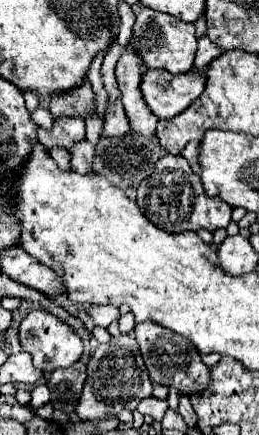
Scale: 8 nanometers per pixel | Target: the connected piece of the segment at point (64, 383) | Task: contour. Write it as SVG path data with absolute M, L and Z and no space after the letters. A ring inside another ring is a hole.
M76 362L70 368L60 368L50 374L50 380L46 386L52 392L52 406L60 412L72 414L76 410L78 398L82 394L82 384L86 380L86 366L82 362Z

